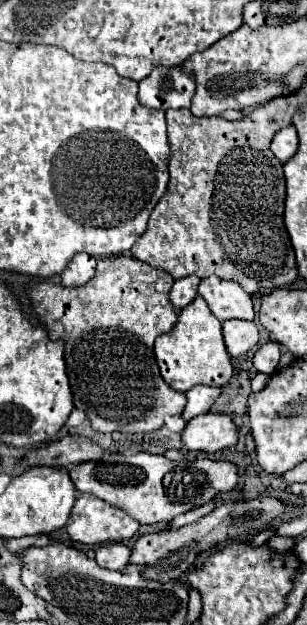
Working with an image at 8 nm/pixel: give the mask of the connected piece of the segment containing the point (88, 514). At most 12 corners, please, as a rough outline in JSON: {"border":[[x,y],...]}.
{"border":[[79,495],[67,533],[77,543],[127,541],[139,523]]}

